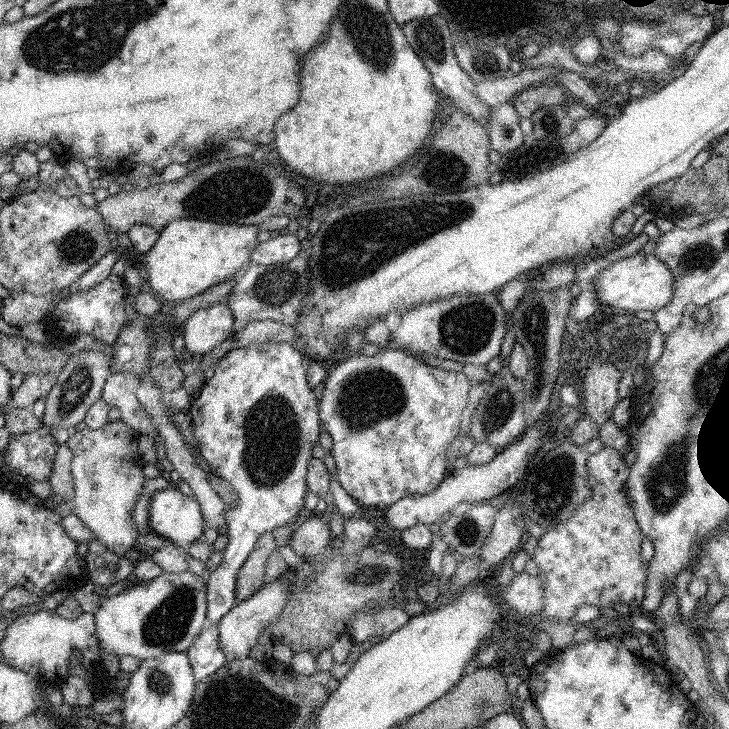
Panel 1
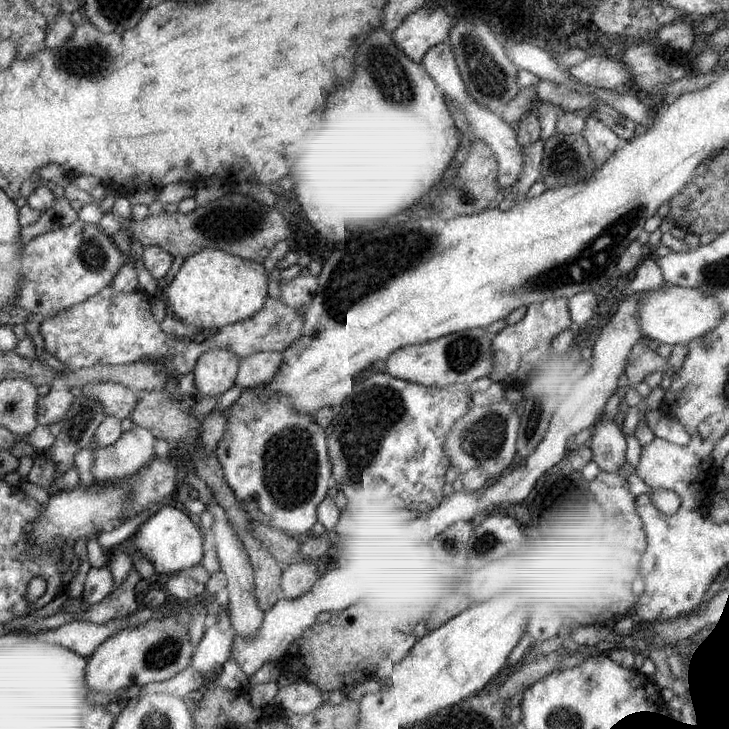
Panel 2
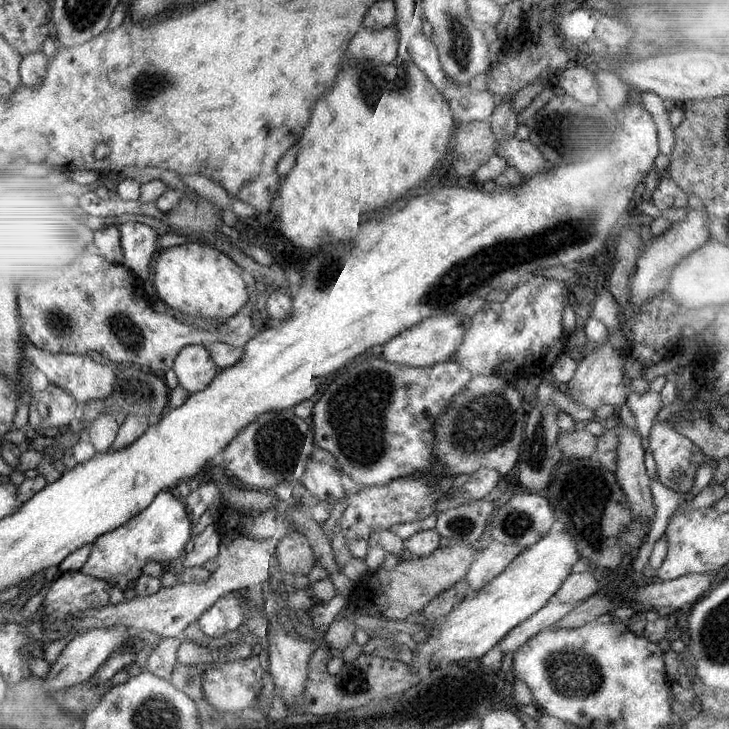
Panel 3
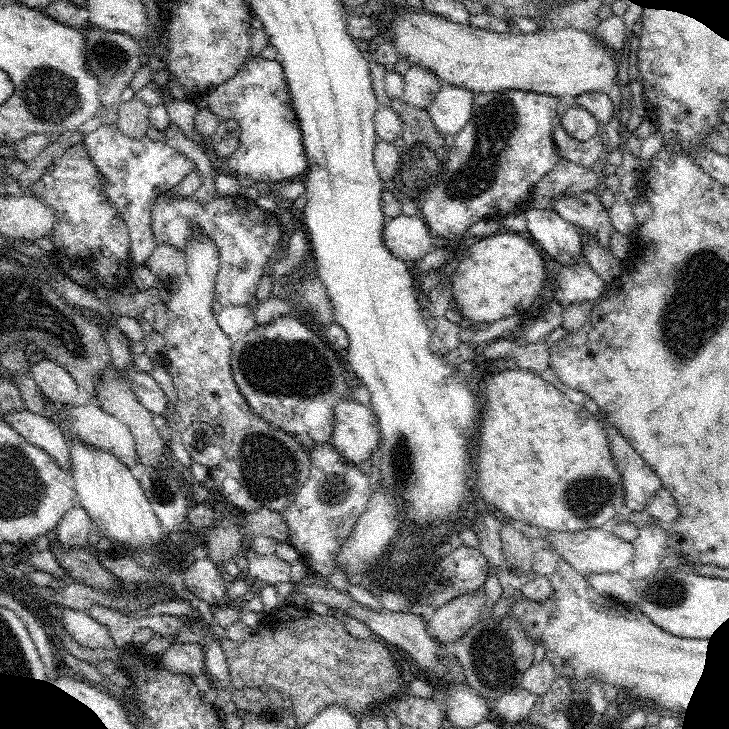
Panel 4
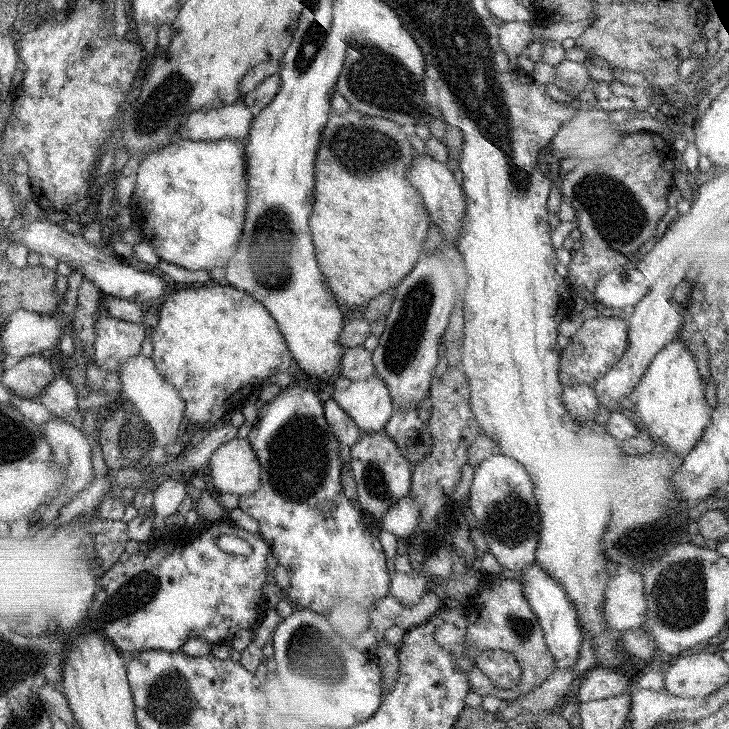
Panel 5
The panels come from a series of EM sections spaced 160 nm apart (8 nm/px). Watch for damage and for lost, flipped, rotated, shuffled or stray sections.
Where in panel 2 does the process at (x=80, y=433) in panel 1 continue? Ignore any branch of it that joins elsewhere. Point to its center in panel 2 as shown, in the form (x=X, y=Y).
(x=121, y=461)

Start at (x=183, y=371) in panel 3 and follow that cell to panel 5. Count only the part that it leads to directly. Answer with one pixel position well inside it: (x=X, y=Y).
(x=234, y=467)

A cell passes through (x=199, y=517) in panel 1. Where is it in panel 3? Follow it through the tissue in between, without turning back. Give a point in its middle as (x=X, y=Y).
(x=160, y=533)

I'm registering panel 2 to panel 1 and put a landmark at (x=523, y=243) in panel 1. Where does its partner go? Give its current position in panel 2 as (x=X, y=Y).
(x=531, y=268)

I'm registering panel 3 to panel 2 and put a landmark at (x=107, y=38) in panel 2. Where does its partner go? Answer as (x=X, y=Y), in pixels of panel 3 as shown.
(x=79, y=39)

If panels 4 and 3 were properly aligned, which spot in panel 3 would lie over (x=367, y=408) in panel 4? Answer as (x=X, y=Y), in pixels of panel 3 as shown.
(x=380, y=345)

